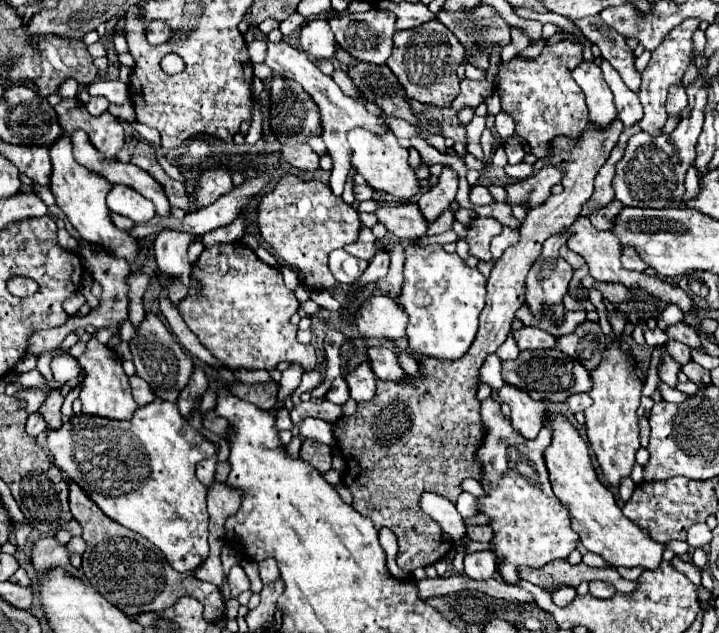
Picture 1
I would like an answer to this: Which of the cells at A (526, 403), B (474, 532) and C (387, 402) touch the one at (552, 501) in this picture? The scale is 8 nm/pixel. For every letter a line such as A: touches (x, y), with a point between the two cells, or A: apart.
A: touches (524, 436)
B: touches (492, 532)
C: touches (481, 443)

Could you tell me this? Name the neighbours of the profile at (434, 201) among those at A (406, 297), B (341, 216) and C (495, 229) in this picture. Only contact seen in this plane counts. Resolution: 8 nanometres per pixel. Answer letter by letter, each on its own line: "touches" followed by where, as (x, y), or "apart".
A: apart
B: apart
C: apart

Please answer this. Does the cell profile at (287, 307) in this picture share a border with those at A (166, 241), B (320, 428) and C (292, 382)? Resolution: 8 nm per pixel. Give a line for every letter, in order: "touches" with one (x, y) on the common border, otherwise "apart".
A: touches (192, 275)
B: apart
C: touches (298, 363)

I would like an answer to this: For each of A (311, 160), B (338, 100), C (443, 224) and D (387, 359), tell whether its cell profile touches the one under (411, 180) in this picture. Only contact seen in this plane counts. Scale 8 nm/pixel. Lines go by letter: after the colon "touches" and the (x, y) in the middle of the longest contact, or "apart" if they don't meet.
A: apart
B: touches (367, 130)
C: apart
D: apart

